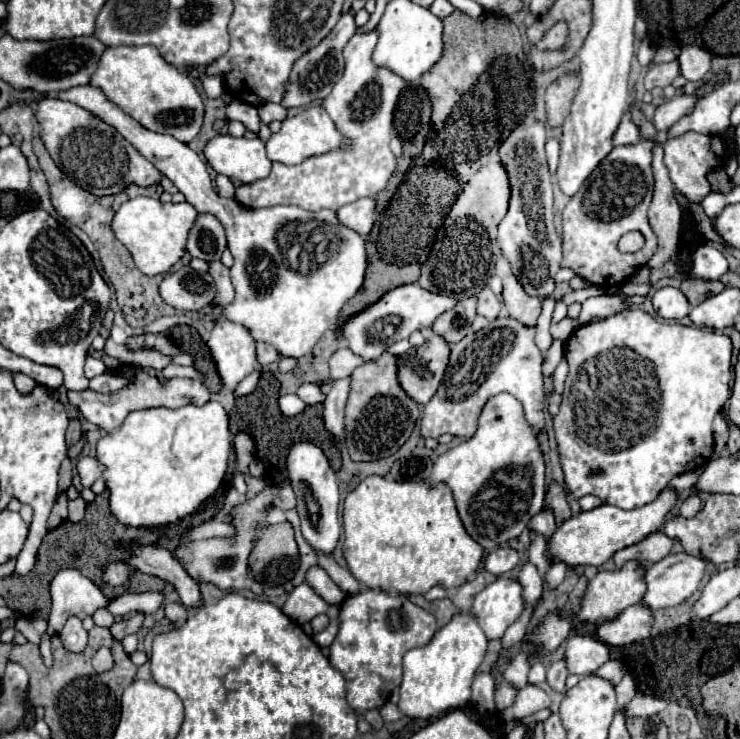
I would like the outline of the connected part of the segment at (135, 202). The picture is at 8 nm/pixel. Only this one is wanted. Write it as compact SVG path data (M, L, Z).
M134 197L120 205L112 219L112 233L130 251L140 273L154 277L164 275L184 255L188 233L198 213L190 203L162 203L152 197Z

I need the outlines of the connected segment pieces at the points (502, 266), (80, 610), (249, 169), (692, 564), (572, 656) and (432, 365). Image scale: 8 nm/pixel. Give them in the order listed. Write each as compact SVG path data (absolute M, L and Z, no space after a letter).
M504 257L496 263L496 275L500 275L500 279L504 283L502 297L504 297L510 317L524 323L526 327L534 327L538 321L538 315L540 315L540 309L542 309L542 301L536 297L530 297L522 289L522 285L510 271L510 263Z
M62 569L52 579L52 613L48 619L48 635L56 635L68 617L90 617L96 609L106 607L108 599L104 593L80 571Z
M216 135L206 143L204 157L216 173L226 175L236 187L268 177L272 167L264 143L258 137Z
M688 553L666 555L662 561L654 563L644 577L648 591L642 603L652 611L680 605L698 589L708 563L708 559Z
M574 635L566 643L566 667L569 673L574 675L588 675L596 671L600 665L608 661L608 649L602 641L584 637L584 635Z
M432 335L424 345L412 347L412 351L398 357L400 387L412 401L426 405L434 397L448 367L448 357L450 345L438 335Z

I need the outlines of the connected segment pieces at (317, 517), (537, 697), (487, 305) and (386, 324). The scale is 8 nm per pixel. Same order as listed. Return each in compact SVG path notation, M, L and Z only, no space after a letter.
M298 441L288 451L286 467L288 467L290 485L292 485L294 495L296 495L296 509L298 509L300 521L302 521L304 539L314 549L324 551L324 553L332 553L338 539L340 539L340 533L342 533L342 527L338 521L340 491L338 491L336 475L328 463L324 451L310 441Z
M526 685L526 687L520 689L520 693L516 695L514 703L512 703L510 707L502 709L500 715L502 715L506 721L510 721L510 719L522 719L522 717L526 717L526 715L532 715L532 713L536 713L536 711L540 711L540 709L548 709L548 707L550 707L548 695L546 695L542 689L538 689L536 685Z
M486 287L486 289L478 291L476 299L478 299L478 315L494 321L500 313L500 299L494 295L494 291L490 287Z
M410 283L410 285L402 285L396 287L392 291L388 291L378 303L370 305L368 309L364 309L362 313L350 317L344 327L340 337L348 343L348 347L364 357L366 361L378 359L392 343L400 341L400 339L408 339L412 331L424 329L424 327L432 327L432 323L448 309L452 309L458 301L452 297L444 297L438 293L430 293L426 289L422 289L418 283Z

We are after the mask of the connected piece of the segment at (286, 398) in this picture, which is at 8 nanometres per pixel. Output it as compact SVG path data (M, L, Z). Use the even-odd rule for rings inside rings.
M288 393L288 395L280 395L280 397L278 397L278 407L280 407L280 411L282 411L284 415L292 417L292 415L302 413L306 405L304 405L304 401L302 401L300 397Z

